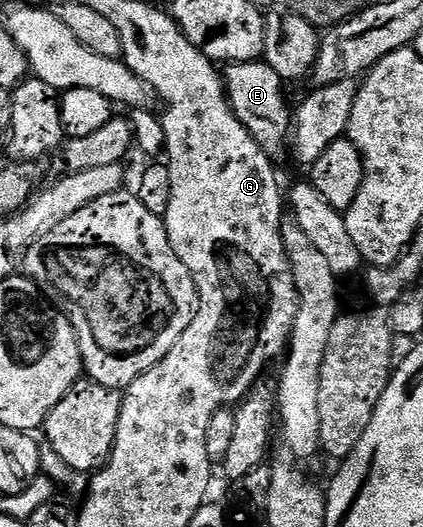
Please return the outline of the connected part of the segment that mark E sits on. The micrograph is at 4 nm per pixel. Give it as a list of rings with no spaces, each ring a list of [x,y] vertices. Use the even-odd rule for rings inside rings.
[[[263,60],[231,63],[223,71],[222,77],[232,111],[238,116],[238,120],[242,120],[250,136],[258,140],[258,144],[268,153],[269,158],[279,160],[284,153],[287,155],[290,150],[294,114],[290,106],[288,110],[288,102],[284,99],[284,89],[286,89],[284,79]]]

